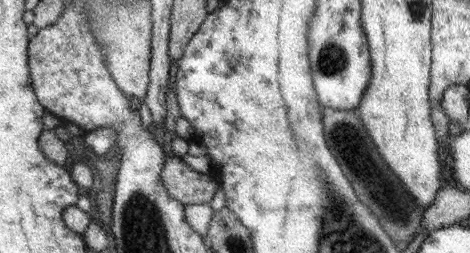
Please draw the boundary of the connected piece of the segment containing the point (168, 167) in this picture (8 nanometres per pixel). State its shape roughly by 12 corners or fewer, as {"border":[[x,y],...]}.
{"border":[[179,157],[166,160],[161,183],[171,199],[211,203],[218,190],[212,173]]}

